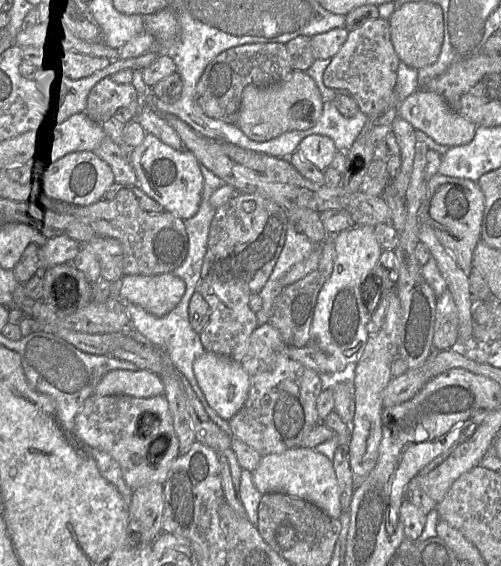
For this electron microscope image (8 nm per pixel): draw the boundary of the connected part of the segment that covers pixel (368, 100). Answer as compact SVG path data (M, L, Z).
M378 17L349 31L340 50L331 58L324 72L327 87L346 91L357 102L369 120L375 120L391 107L397 108L395 87L400 59L395 52L390 37L389 20Z

